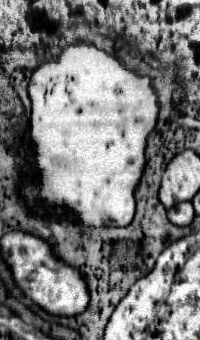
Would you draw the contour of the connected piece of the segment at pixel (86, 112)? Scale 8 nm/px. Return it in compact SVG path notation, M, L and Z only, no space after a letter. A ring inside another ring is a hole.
M76 41L66 45L56 59L50 59L32 71L28 97L32 101L28 125L32 157L22 157L18 195L24 199L30 215L38 215L38 209L50 207L60 209L60 219L78 223L82 231L128 227L136 211L134 191L146 165L144 149L160 113L160 101L152 87L152 79L126 69L116 55L110 55L92 43ZM54 159L62 159L62 163L54 165Z

